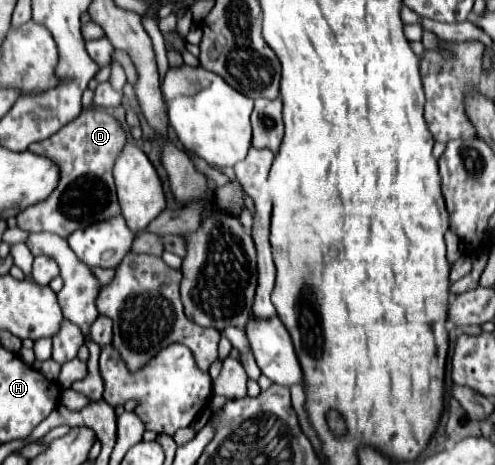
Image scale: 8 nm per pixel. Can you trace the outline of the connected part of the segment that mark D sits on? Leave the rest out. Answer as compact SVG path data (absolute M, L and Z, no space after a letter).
M91 106L47 140L31 144L31 152L51 158L61 168L61 182L51 198L23 210L17 216L19 228L25 228L27 232L45 230L67 239L75 230L119 216L121 206L117 202L111 170L125 140L125 130L117 118L101 106Z

